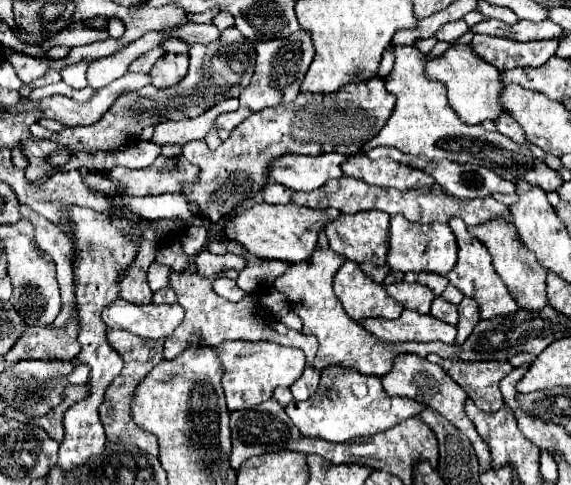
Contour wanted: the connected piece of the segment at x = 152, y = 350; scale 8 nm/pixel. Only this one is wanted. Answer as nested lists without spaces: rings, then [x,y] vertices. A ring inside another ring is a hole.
[[[106,330],[106,340],[110,342],[110,346],[122,356],[124,360],[124,368],[122,372],[110,382],[110,386],[106,388],[104,394],[104,402],[100,406],[100,418],[106,430],[106,438],[112,442],[122,442],[122,444],[132,444],[132,446],[154,446],[154,436],[146,434],[142,428],[138,428],[130,416],[130,400],[132,394],[136,390],[136,386],[140,384],[142,378],[146,378],[146,374],[162,360],[162,346],[164,340],[158,342],[150,342],[144,338],[138,338],[130,332],[122,332],[122,330]]]

